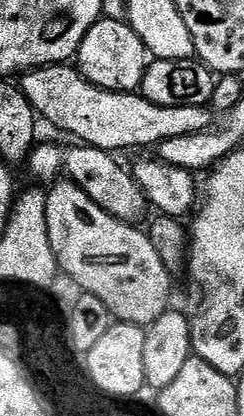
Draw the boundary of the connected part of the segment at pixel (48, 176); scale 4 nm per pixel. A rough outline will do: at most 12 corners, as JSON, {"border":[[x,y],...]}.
{"border":[[40,145],[29,167],[51,184],[66,175],[109,216],[142,223],[145,192],[114,153]]}

